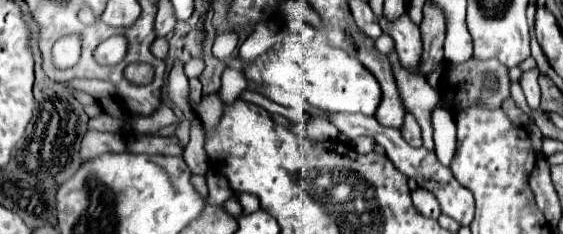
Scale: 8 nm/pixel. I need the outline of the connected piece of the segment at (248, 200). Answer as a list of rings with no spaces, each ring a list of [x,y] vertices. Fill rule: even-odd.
[[[238,193],[236,197],[238,197],[240,205],[244,207],[244,215],[254,213],[254,211],[260,209],[260,201],[258,201],[258,197],[254,197],[254,195],[250,195],[250,193]]]

